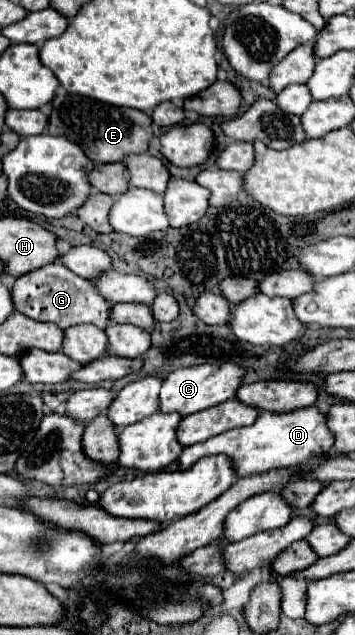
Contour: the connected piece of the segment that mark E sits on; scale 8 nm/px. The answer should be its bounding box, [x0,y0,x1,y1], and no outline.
[48,93,154,163]

